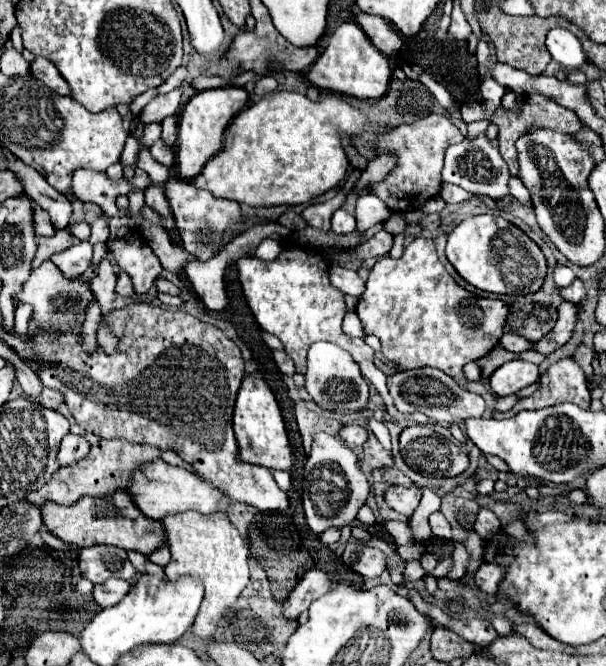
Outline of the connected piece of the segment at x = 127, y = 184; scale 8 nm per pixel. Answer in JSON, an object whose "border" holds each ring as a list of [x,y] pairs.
{"border":[[[79,168],[73,174],[71,182],[71,194],[81,202],[93,202],[103,208],[107,216],[117,214],[115,198],[119,194],[129,194],[131,190],[147,190],[151,186],[151,178],[147,172],[135,168],[133,178],[121,176],[119,180],[111,180],[105,172],[95,172],[87,168]]]}

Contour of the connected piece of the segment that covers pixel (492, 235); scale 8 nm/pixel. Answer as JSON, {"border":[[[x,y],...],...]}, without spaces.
{"border":[[[479,214],[455,226],[447,238],[445,256],[463,280],[493,294],[533,294],[541,288],[547,274],[545,256],[539,246],[499,214]]]}

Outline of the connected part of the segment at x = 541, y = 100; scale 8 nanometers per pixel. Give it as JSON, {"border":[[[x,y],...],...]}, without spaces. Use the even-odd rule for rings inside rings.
{"border":[[[525,94],[523,96],[523,106],[517,108],[517,110],[505,110],[505,108],[497,108],[493,114],[489,114],[483,106],[479,104],[467,104],[467,106],[461,106],[461,112],[463,112],[463,120],[465,122],[479,122],[479,120],[489,120],[493,124],[497,124],[499,128],[499,152],[503,156],[503,160],[509,164],[509,170],[513,176],[519,174],[519,164],[517,164],[517,148],[515,148],[515,142],[521,134],[525,134],[529,128],[547,128],[547,130],[557,130],[557,132],[563,132],[563,134],[575,134],[579,132],[581,128],[581,122],[577,118],[575,112],[559,106],[557,102],[545,98],[543,94]]]}

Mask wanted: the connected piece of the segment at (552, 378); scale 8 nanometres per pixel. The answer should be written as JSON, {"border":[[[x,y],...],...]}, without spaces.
{"border":[[[563,358],[555,362],[543,376],[539,390],[529,396],[521,398],[509,412],[493,412],[493,418],[509,418],[521,410],[539,410],[563,402],[573,402],[581,408],[589,408],[589,386],[585,380],[583,370],[577,366],[573,358]]]}

